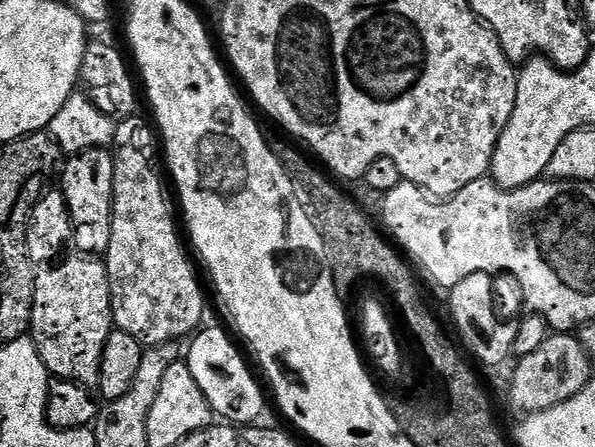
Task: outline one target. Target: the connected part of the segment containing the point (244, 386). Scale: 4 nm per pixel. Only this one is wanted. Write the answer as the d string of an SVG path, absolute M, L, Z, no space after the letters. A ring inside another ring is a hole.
M205 329L193 334L189 342L190 354L185 354L184 357L192 376L196 378L196 383L200 383L200 391L204 391L208 403L219 418L238 427L257 422L261 418L258 416L262 413L262 389L258 386L259 378L250 374L245 359L238 354L238 349L234 346L233 336L230 338L222 329Z

